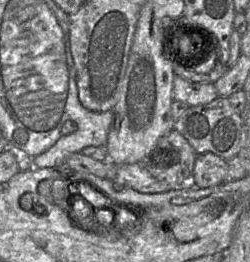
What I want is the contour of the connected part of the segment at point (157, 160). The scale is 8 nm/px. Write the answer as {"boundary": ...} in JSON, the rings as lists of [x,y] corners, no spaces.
{"boundary":[[[172,129],[162,136],[154,149],[143,159],[141,164],[153,177],[167,185],[167,190],[186,190],[195,187],[194,164],[197,153],[187,139]]]}

